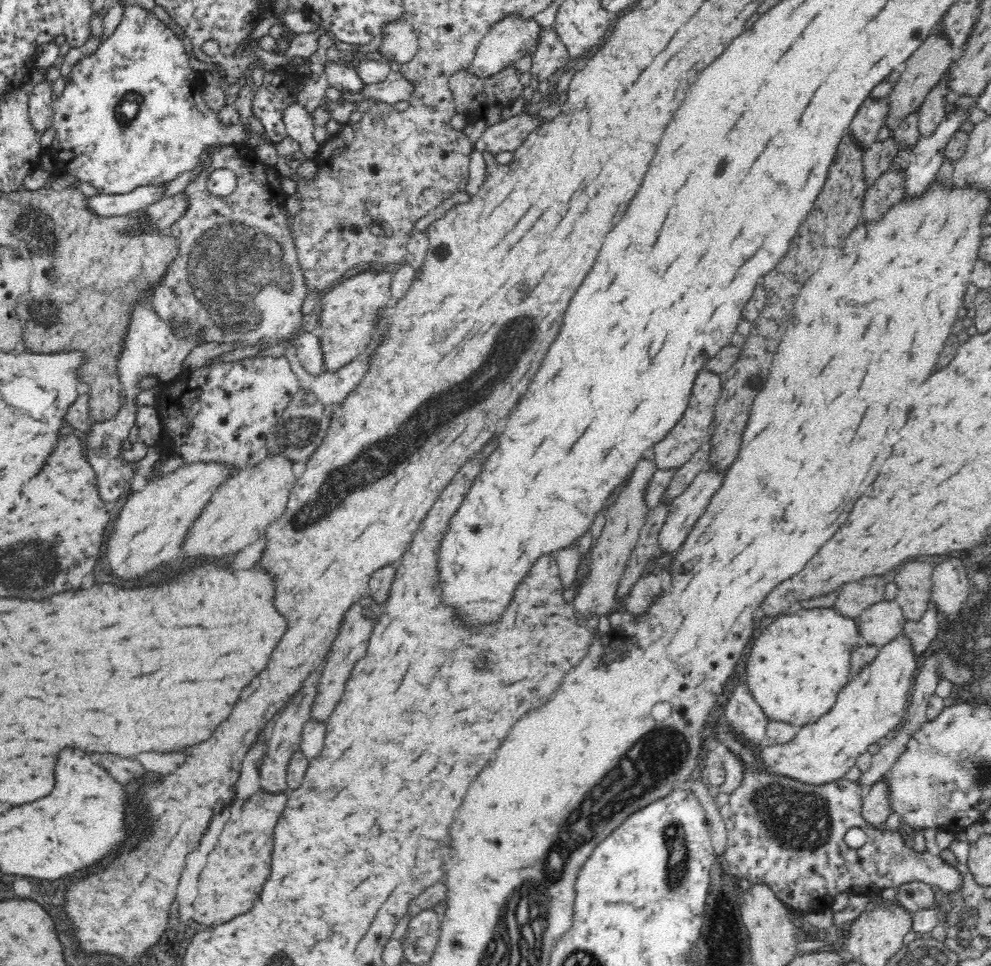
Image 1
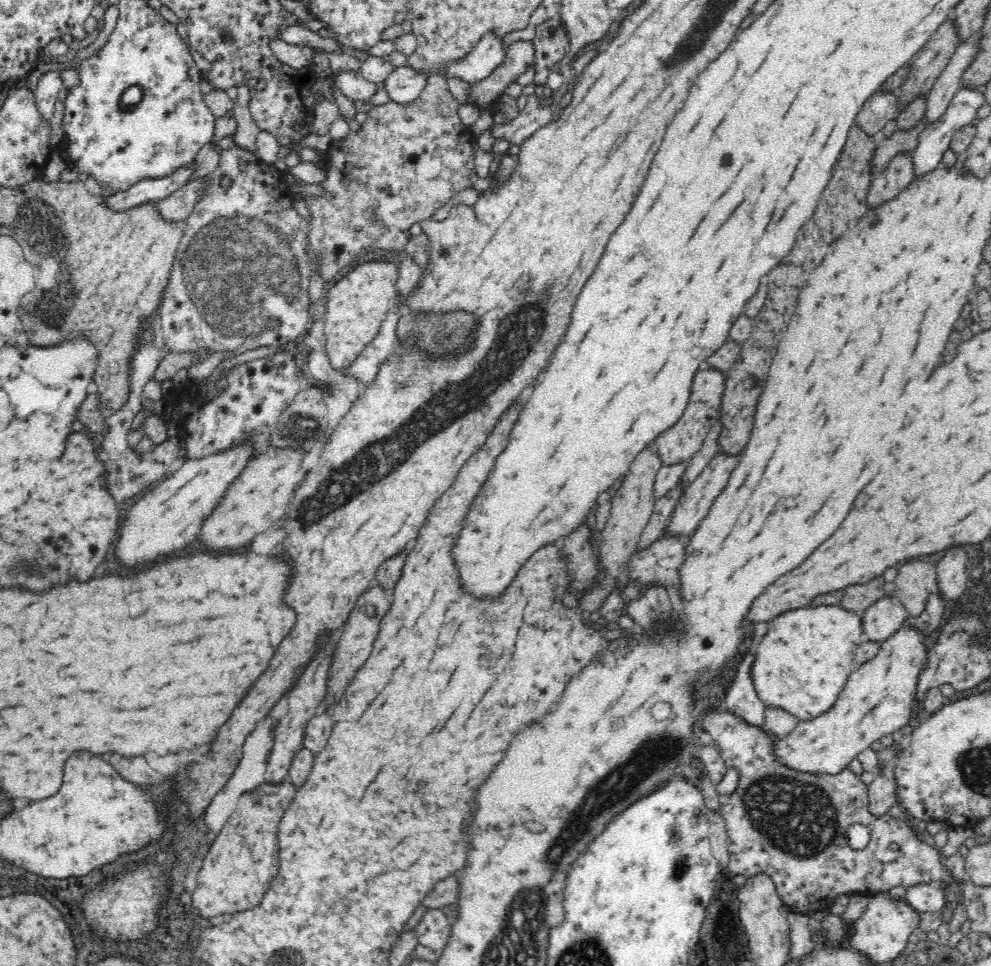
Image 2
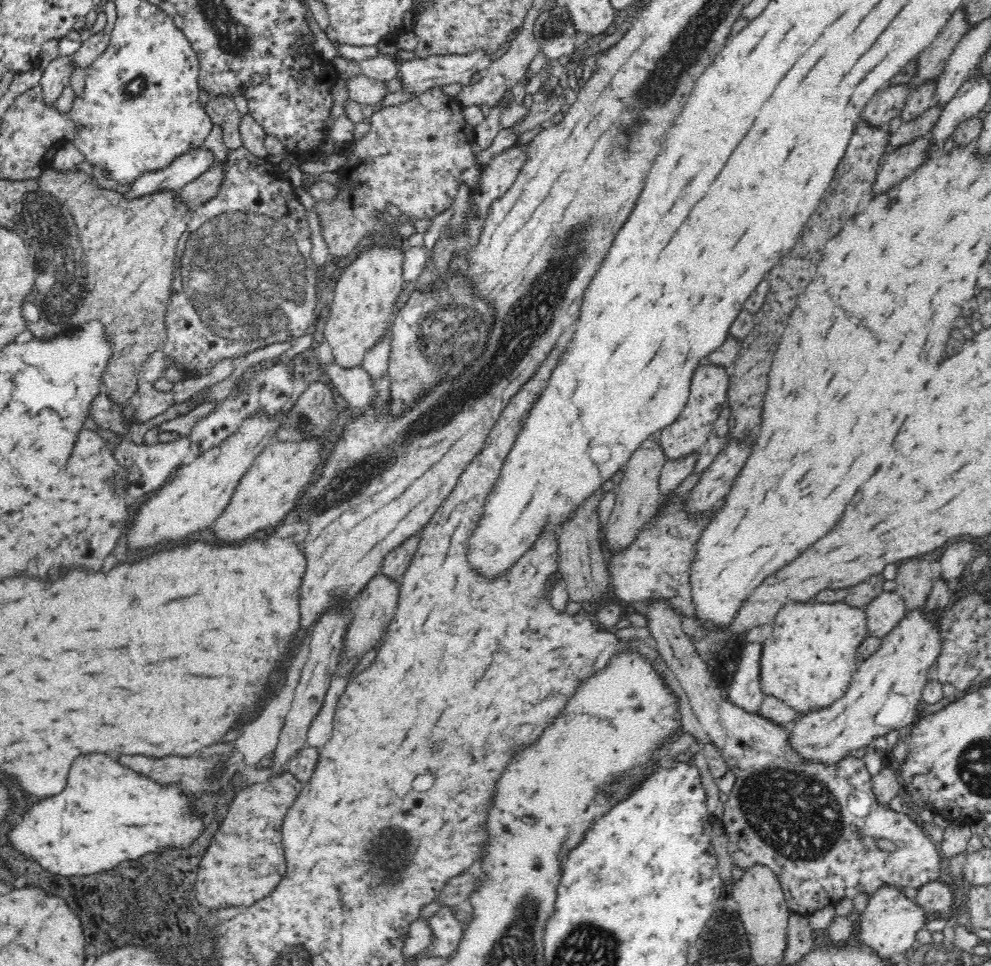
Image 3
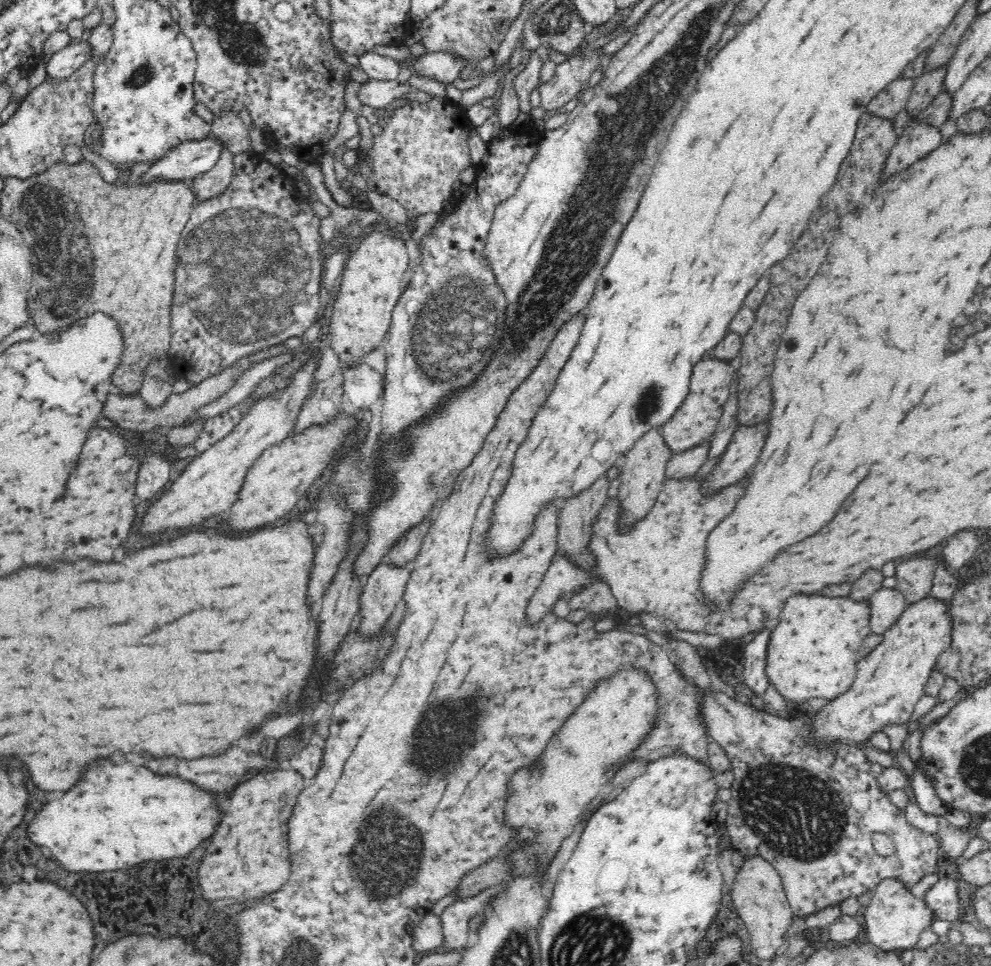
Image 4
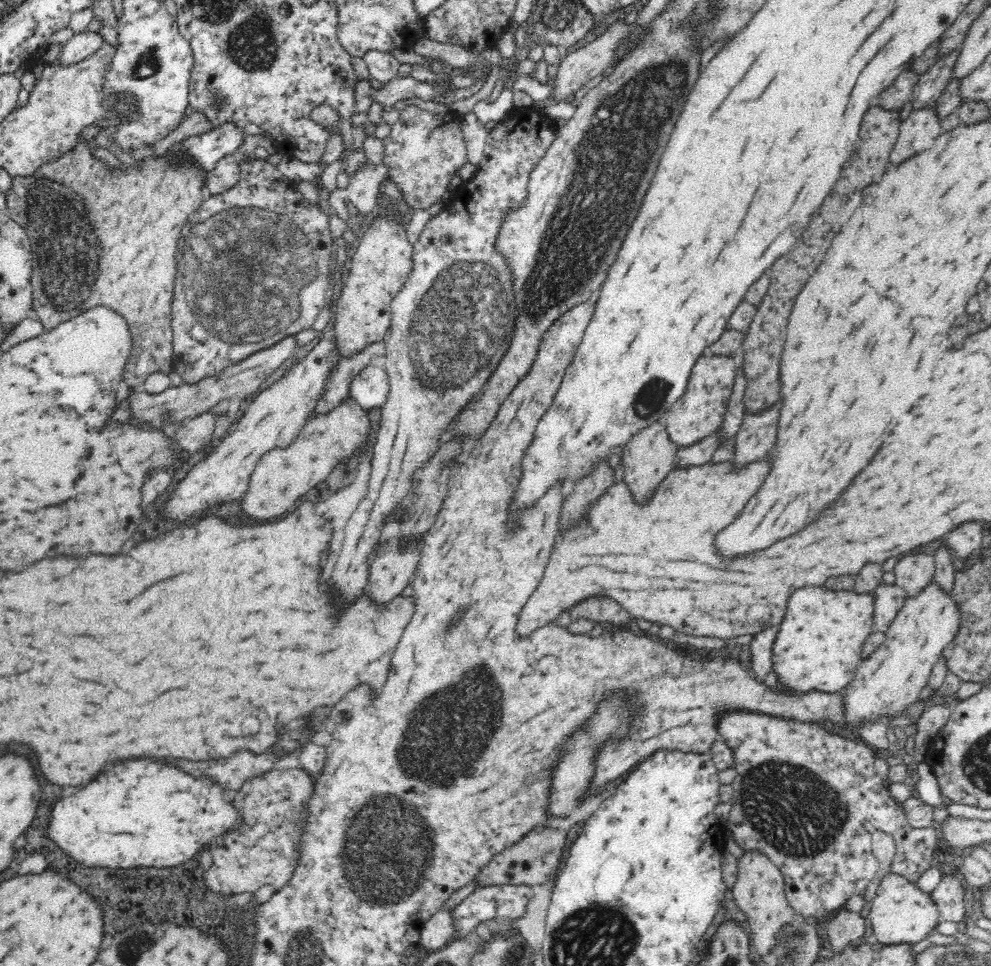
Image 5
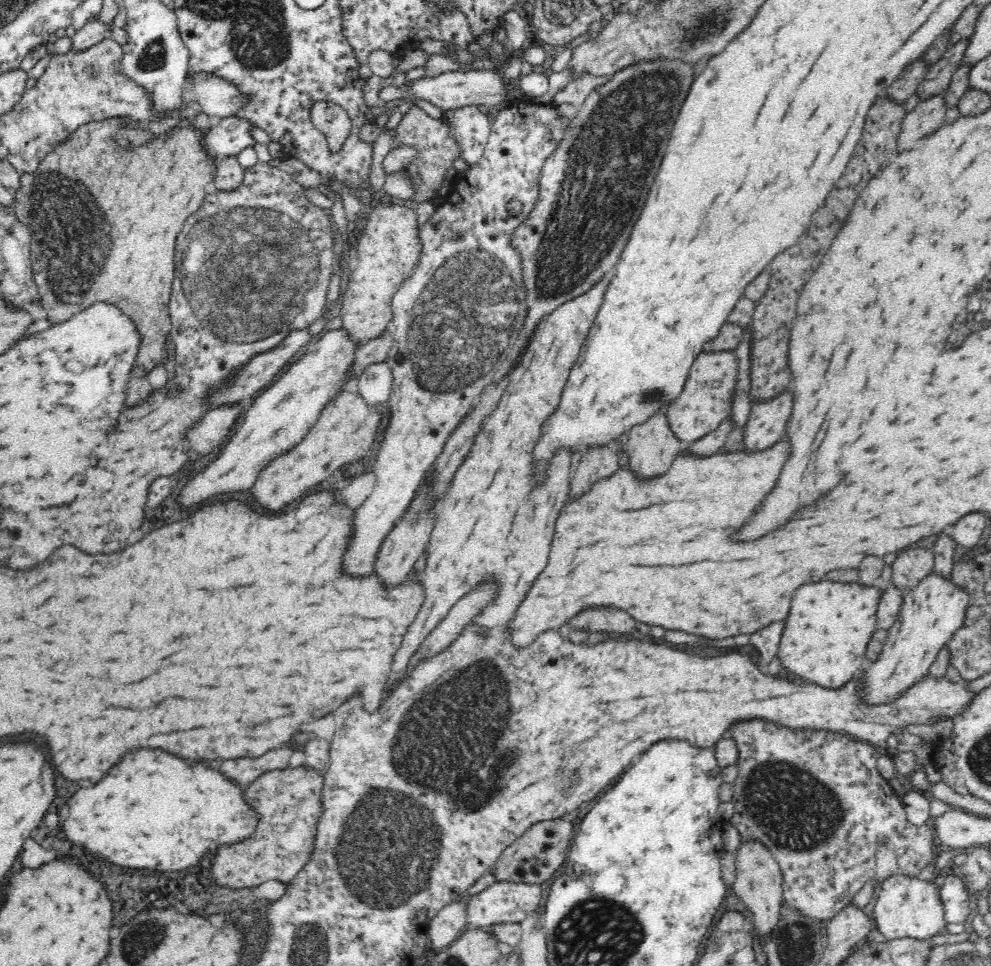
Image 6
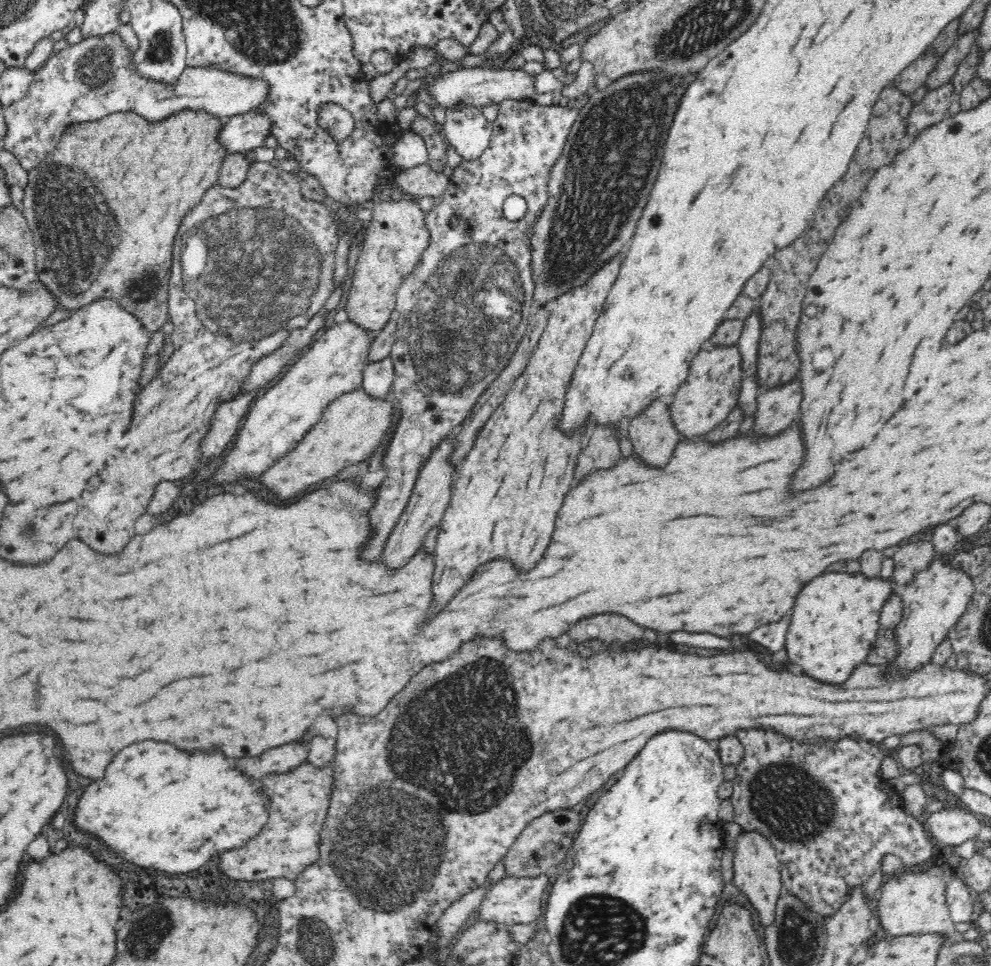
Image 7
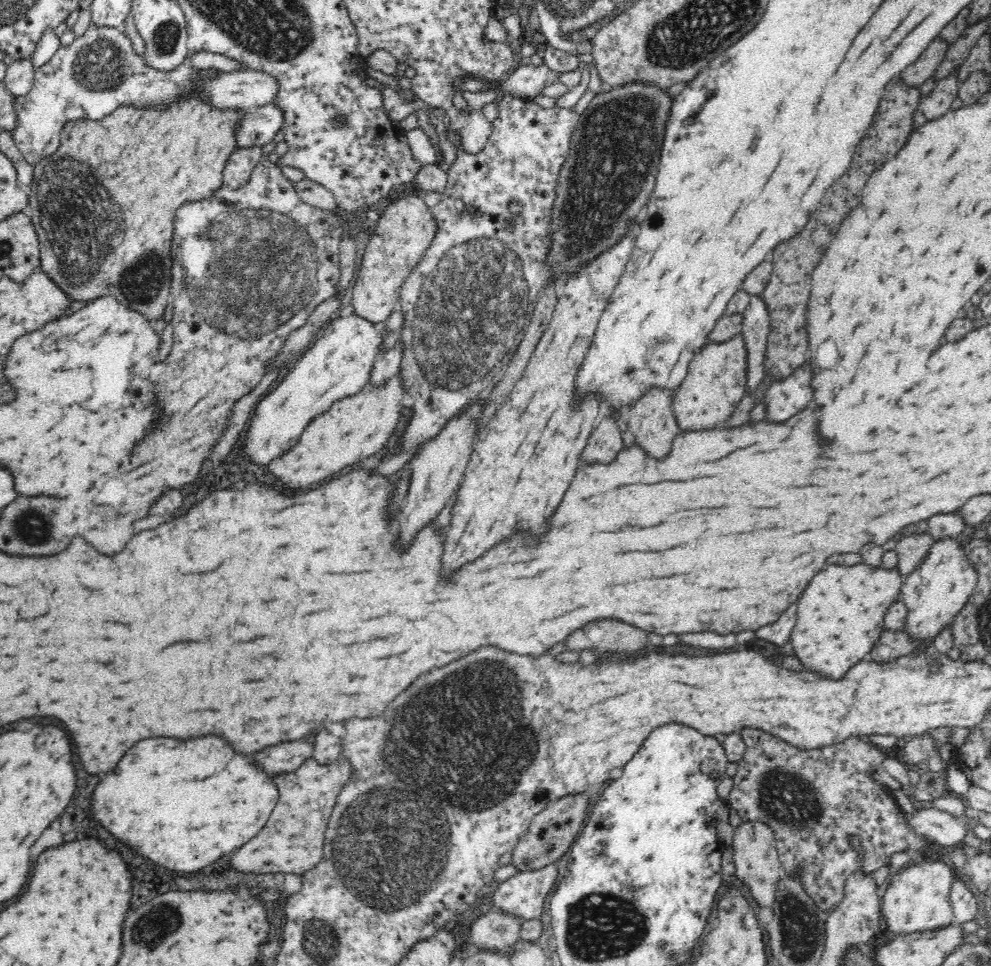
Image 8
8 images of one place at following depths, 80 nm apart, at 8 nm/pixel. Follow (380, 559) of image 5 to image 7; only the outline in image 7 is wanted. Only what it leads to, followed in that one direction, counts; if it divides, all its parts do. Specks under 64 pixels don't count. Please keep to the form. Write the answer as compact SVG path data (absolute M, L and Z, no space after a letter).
M453 434L450 437L446 437L437 449L434 450L433 454L429 456L428 462L422 465L422 470L418 475L416 486L410 502L404 510L404 516L398 520L394 532L390 534L388 542L386 542L386 548L382 552L382 562L388 566L388 568L402 568L408 564L408 560L420 550L426 534L440 522L446 506L448 506L448 500L452 495L452 484L457 474L456 468L451 466L448 460L448 454L452 454L452 444L454 444Z

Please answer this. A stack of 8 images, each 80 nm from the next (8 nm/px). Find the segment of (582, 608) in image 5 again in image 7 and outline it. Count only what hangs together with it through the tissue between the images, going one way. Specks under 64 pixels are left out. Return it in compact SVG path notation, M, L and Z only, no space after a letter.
M598 614L592 618L582 618L574 630L578 636L586 634L588 638L576 638L578 642L586 642L590 638L602 638L606 642L620 642L622 644L632 644L634 640L642 638L642 628L636 626L632 632L632 626L636 622L630 622L628 618L622 618L620 614Z

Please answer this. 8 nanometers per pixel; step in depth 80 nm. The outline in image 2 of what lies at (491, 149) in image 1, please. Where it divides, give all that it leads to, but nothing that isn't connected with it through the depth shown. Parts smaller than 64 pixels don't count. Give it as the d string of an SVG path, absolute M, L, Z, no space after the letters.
M532 99L527 101L526 107L509 122L494 124L490 130L492 142L504 139L508 146L520 146L529 136L532 136L539 128L550 123L553 114L553 107L540 106Z

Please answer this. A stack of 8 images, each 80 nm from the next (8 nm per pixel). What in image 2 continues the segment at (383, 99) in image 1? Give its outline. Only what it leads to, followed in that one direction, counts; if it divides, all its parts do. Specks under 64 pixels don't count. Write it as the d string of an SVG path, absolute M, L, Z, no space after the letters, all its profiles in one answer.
M408 66L395 68L382 88L387 92L389 100L395 103L409 103L418 98L426 86L426 75L416 73Z

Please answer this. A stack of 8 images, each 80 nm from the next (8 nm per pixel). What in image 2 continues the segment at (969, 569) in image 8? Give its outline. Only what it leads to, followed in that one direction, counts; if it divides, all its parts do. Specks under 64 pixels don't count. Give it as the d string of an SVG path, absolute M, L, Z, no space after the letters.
M905 624L897 630L890 638L887 638L878 654L874 655L868 662L859 665L856 672L850 674L844 690L838 695L834 706L826 714L818 715L812 720L798 721L796 728L787 734L780 742L775 742L772 746L772 755L776 761L780 761L784 767L808 773L810 775L835 775L840 774L847 766L857 758L857 756L870 749L873 742L877 742L882 736L892 734L896 730L907 730L912 721L912 706L916 699L916 684L918 684L918 674L924 668L928 660L928 652L924 646L924 635Z

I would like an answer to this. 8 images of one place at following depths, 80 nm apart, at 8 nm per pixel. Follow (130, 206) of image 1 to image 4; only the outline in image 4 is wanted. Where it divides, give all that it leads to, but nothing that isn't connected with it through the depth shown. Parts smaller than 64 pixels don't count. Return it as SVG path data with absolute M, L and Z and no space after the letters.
M212 135L201 141L183 142L151 165L136 185L145 187L156 181L192 182L218 162L222 146L224 142L214 141Z

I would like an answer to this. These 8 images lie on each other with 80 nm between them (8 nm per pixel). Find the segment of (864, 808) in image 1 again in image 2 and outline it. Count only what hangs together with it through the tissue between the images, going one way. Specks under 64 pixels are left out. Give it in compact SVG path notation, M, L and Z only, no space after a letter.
M887 770L880 772L868 787L868 811L870 815L879 817L886 815L896 804L896 781Z

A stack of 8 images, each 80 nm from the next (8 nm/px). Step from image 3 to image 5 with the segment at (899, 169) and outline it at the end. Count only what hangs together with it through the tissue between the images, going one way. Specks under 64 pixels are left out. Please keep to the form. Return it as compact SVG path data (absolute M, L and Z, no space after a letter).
M932 106L913 110L910 116L901 122L897 143L892 154L889 154L890 162L896 166L916 156L918 152L932 148L936 138L942 133L940 121L937 120L936 111L932 109Z

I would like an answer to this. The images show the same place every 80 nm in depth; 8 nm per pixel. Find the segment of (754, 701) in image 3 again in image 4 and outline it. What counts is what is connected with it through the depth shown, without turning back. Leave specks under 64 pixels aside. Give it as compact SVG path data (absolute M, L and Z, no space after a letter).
M770 632L758 634L750 644L744 648L744 670L742 670L742 684L748 686L754 694L764 696L768 688L766 678L766 646L768 646Z

